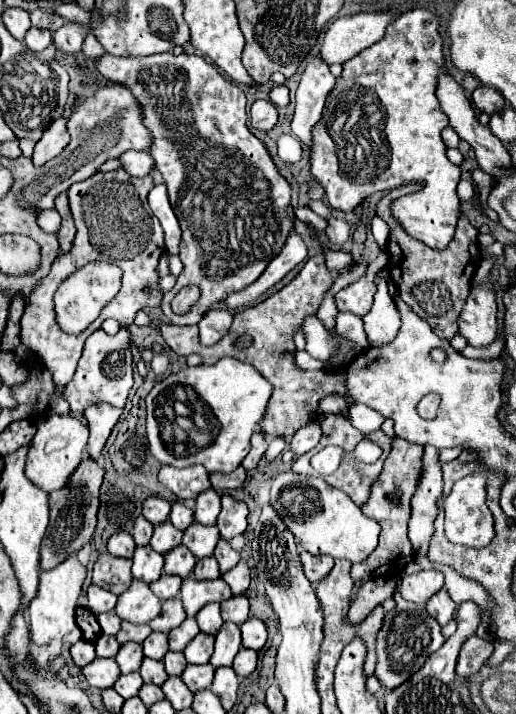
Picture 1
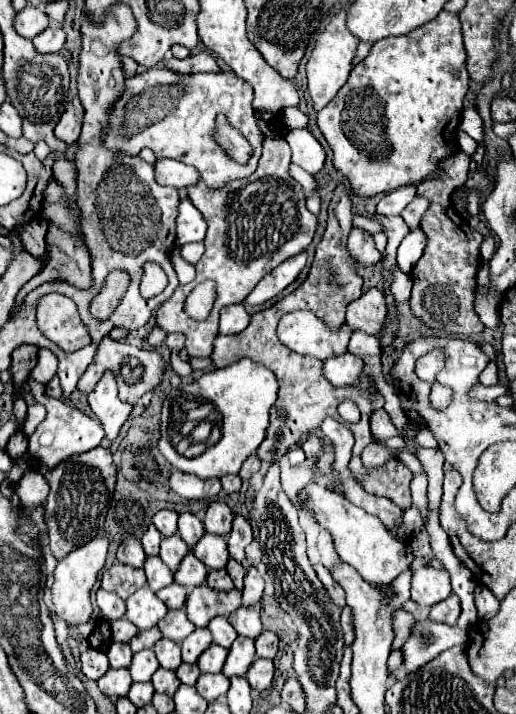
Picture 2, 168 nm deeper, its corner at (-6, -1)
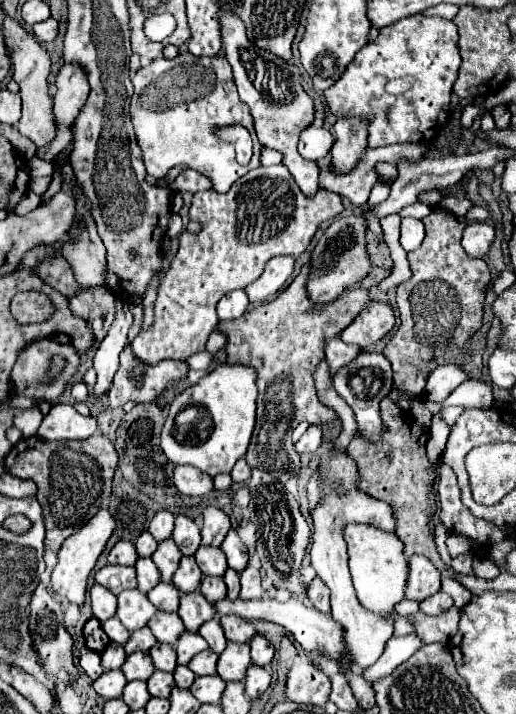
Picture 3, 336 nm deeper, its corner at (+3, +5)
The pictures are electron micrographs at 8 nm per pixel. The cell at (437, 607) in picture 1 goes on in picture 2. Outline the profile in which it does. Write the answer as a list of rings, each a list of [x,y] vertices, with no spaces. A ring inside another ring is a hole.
[[[449,595],[447,599],[443,599],[431,607],[429,619],[439,621],[439,623],[447,623],[447,625],[455,625],[459,613],[461,613],[461,607],[459,607],[457,595]]]

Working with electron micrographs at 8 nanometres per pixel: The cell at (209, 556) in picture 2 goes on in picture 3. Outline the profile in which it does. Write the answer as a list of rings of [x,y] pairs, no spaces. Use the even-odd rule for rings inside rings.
[[[200,547],[194,557],[196,557],[196,563],[198,563],[198,567],[202,569],[204,575],[224,577],[224,573],[228,569],[228,563],[226,563],[226,557],[224,557],[222,549],[206,549],[206,547]]]

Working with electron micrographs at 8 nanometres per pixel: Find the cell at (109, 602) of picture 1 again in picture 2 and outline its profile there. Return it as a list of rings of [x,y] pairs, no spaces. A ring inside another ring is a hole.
[[[105,589],[97,591],[97,605],[99,605],[103,617],[109,621],[125,615],[125,601],[119,599],[115,593],[107,593]]]

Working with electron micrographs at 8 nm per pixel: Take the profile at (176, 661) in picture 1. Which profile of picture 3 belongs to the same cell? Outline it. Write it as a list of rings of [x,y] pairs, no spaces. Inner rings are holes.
[[[176,667],[176,671],[174,671],[174,681],[176,681],[176,687],[180,687],[180,689],[190,689],[190,685],[194,683],[194,673],[188,669],[188,667]]]

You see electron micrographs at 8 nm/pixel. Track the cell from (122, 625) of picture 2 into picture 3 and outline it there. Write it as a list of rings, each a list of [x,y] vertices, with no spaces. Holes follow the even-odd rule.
[[[112,617],[112,619],[104,621],[104,623],[102,623],[102,627],[104,627],[106,635],[108,635],[112,641],[116,641],[116,643],[122,643],[122,645],[124,645],[124,643],[130,639],[128,629],[120,623],[120,619],[118,619],[118,617]]]

